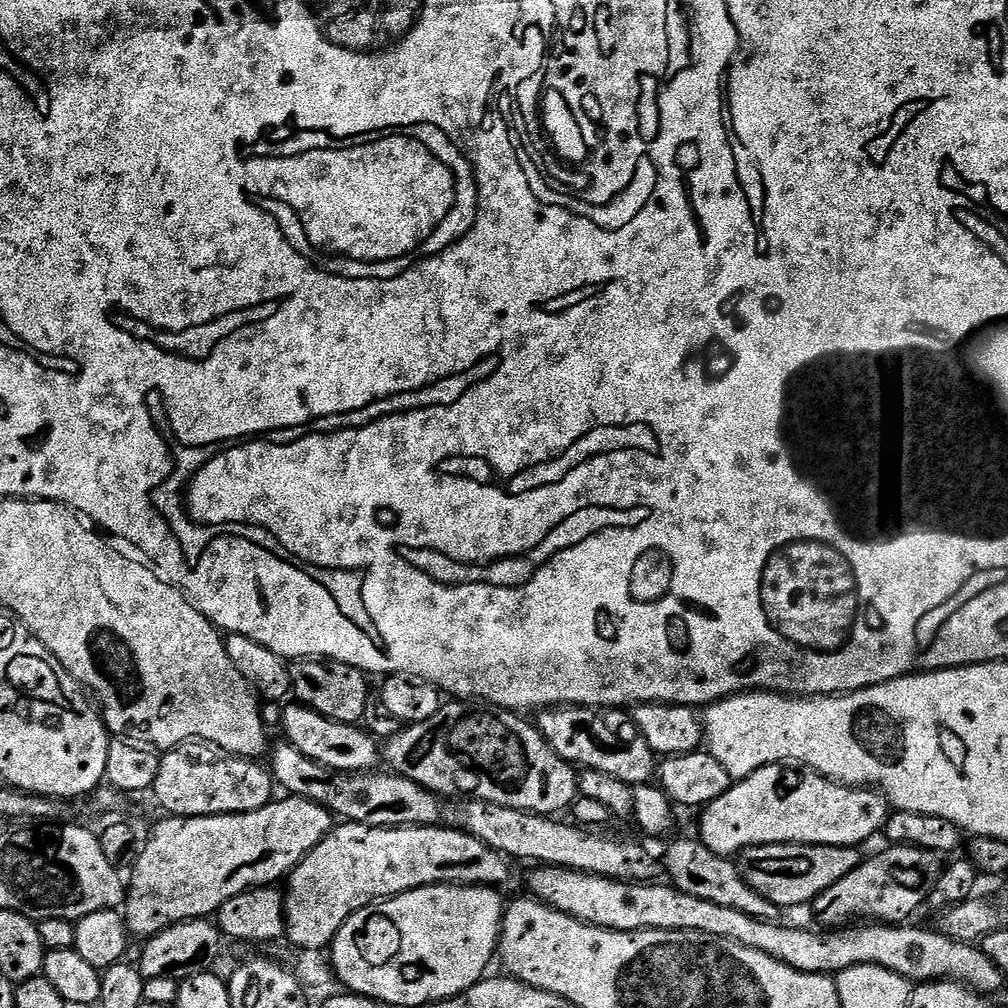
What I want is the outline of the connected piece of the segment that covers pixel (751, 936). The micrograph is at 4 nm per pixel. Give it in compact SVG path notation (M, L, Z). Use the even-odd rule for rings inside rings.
M536 866L532 873L528 876L528 888L533 897L539 900L540 903L548 905L548 907L558 910L567 916L573 916L576 920L581 920L583 924L593 924L595 928L609 928L615 932L642 932L645 930L655 930L657 932L701 932L703 936L717 936L719 940L729 940L730 942L738 942L742 946L750 946L750 950L762 950L762 954L770 954L770 958L774 958L778 962L782 962L786 966L790 966L799 972L818 972L821 974L839 974L846 971L847 968L854 966L866 966L867 964L877 964L886 970L890 970L899 976L905 976L909 982L931 982L934 980L952 980L956 984L967 986L973 992L979 992L981 996L988 998L995 994L998 990L1006 987L1006 973L1000 968L994 966L990 962L990 958L986 958L984 951L975 943L965 942L962 940L951 940L949 936L945 936L938 930L931 932L928 928L908 928L912 926L893 926L883 922L872 922L867 926L860 926L864 928L852 928L849 932L842 934L832 934L830 936L823 936L820 932L811 932L808 928L787 928L784 922L773 922L770 920L755 920L746 914L740 913L739 910L730 910L730 906L714 906L714 902L706 902L702 898L694 898L690 894L682 894L677 888L665 886L660 882L625 882L623 880L609 880L606 876L593 876L590 872L575 872L572 868L557 868L555 866Z

